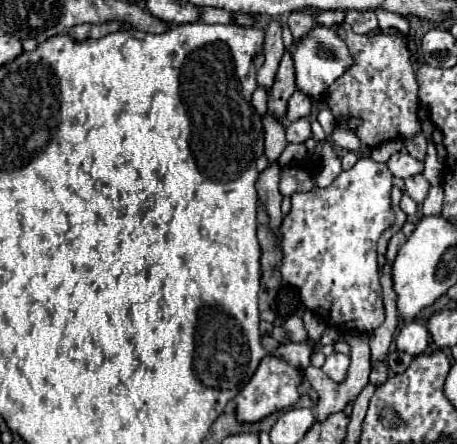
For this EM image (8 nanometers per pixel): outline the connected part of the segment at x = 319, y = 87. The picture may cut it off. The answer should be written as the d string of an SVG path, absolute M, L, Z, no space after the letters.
M315 24L307 36L303 36L293 50L293 62L295 62L295 76L297 76L297 88L307 96L323 96L325 90L343 76L353 62L353 56L345 44L345 40L335 32L335 28Z

